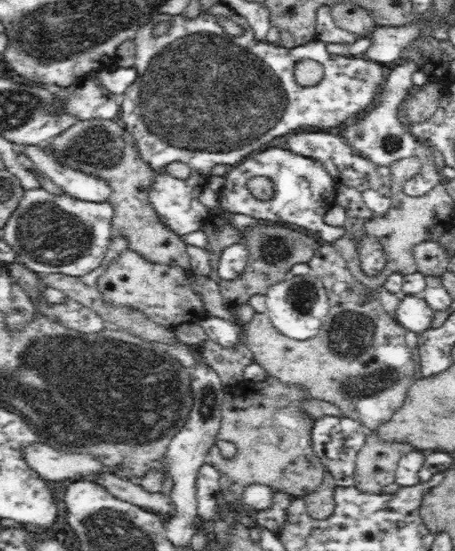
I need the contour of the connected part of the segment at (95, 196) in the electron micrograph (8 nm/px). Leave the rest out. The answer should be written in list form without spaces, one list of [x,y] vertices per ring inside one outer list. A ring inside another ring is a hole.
[[[29,145],[17,147],[18,153],[24,151],[31,160],[50,178],[57,186],[60,186],[67,195],[89,203],[106,202],[111,192],[107,181],[79,170],[65,167],[41,145]]]

